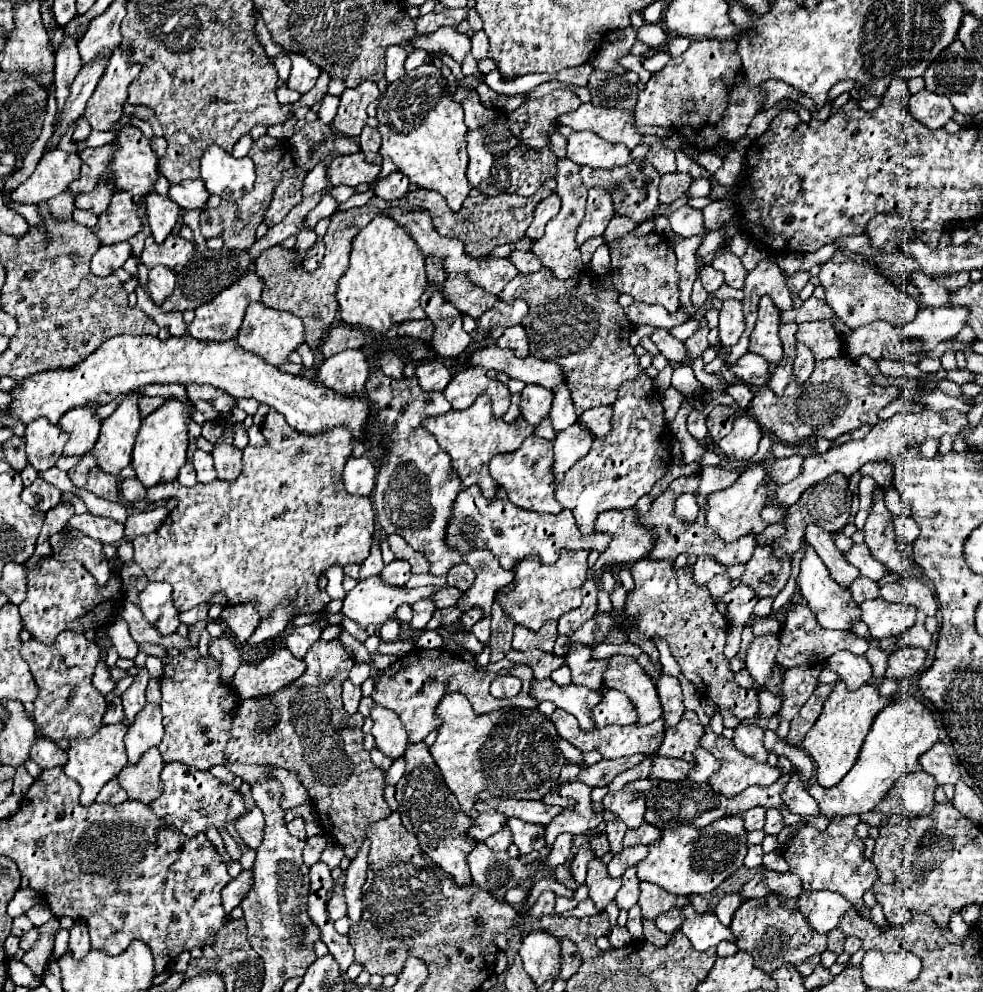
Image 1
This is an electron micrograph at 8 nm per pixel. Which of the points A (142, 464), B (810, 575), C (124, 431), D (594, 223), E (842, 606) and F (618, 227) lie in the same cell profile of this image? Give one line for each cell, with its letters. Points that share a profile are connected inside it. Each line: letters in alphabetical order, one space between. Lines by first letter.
A
B E
C
D
F

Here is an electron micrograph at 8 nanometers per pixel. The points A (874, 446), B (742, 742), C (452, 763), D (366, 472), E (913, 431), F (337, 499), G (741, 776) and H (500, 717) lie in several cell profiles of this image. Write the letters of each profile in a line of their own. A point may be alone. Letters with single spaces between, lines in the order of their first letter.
A E
B
C H
D
F
G

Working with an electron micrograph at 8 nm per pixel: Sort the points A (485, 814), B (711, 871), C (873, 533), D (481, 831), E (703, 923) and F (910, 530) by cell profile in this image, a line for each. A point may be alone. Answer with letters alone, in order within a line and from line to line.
A D
B
C
E
F

